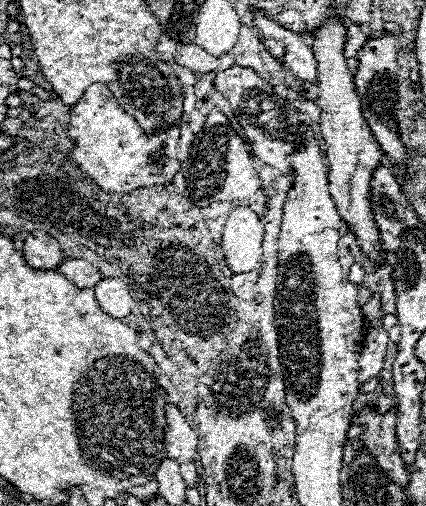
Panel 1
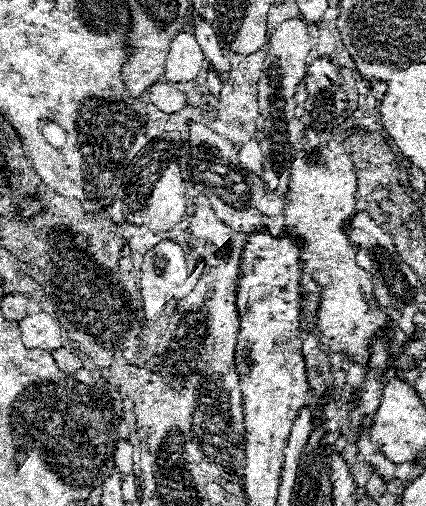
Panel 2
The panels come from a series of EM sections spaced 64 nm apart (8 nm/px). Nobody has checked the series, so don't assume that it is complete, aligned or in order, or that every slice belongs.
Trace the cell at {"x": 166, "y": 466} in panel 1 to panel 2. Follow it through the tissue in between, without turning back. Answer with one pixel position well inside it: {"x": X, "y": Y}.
{"x": 111, "y": 499}

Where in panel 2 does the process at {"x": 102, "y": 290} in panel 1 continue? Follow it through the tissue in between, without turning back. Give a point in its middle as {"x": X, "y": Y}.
{"x": 38, "y": 330}

